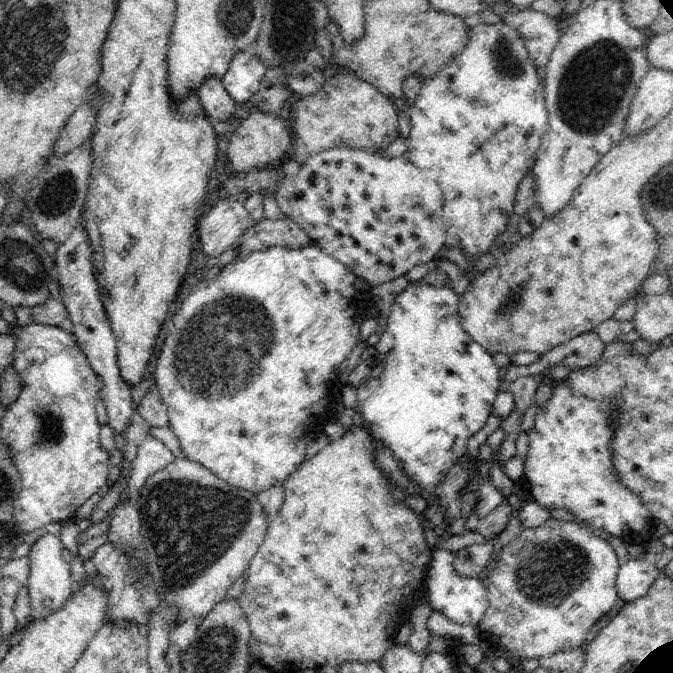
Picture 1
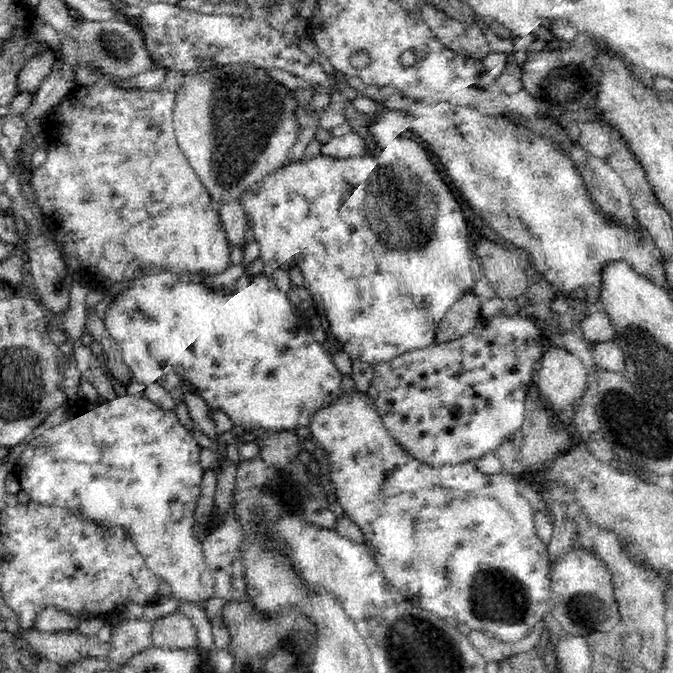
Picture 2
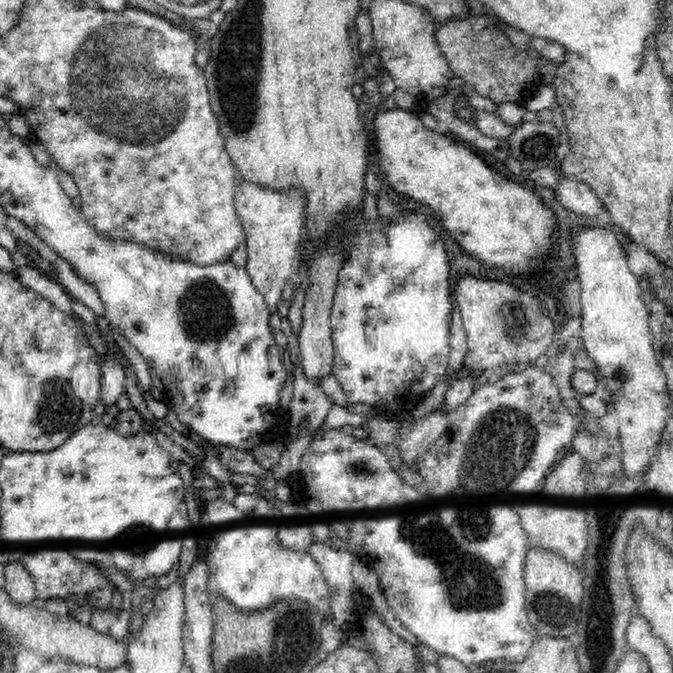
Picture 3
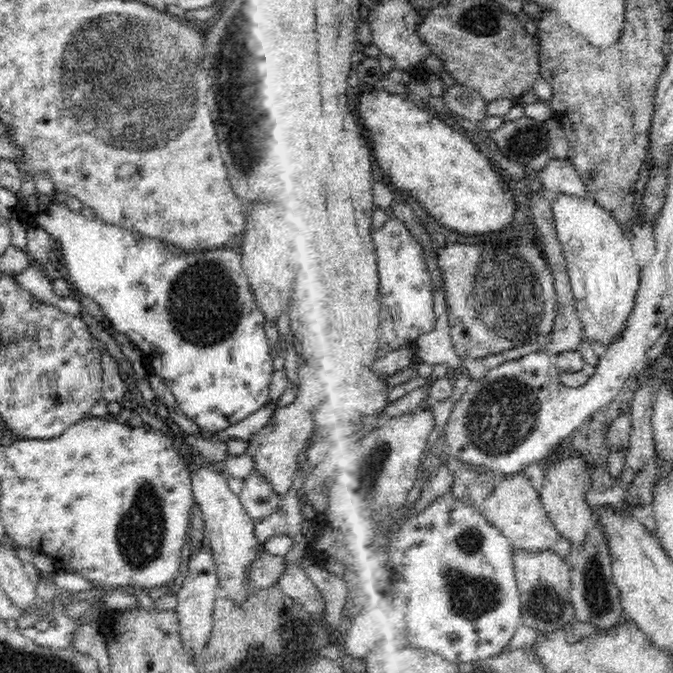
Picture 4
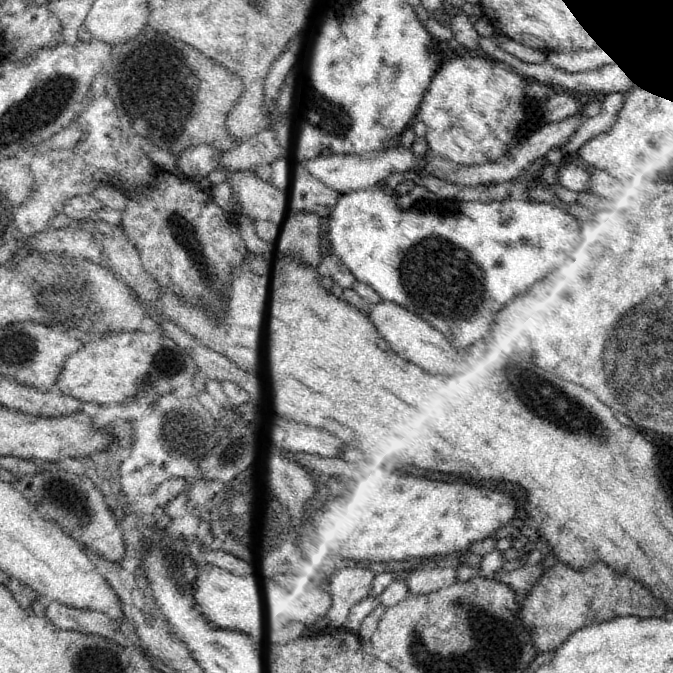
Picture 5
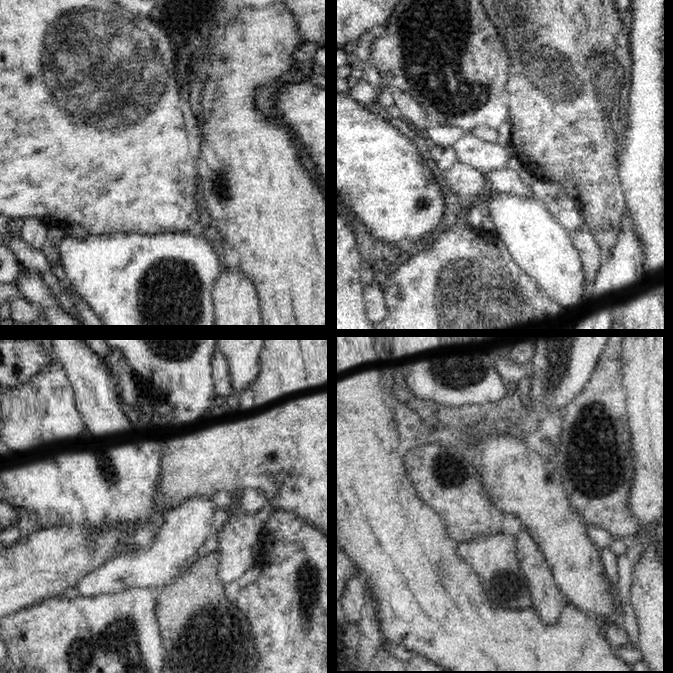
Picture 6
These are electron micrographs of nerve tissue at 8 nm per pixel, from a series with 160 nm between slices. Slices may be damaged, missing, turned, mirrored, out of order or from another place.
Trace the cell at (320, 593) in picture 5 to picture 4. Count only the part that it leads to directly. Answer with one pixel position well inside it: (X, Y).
(559, 176)

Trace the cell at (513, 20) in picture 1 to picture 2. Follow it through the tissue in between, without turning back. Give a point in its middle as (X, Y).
(490, 647)

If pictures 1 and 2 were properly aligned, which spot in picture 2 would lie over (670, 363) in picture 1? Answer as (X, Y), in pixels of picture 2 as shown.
(151, 578)

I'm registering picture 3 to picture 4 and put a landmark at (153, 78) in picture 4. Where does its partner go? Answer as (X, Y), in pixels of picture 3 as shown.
(151, 77)

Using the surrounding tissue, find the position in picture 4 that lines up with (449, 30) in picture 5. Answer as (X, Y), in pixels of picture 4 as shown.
(1, 449)

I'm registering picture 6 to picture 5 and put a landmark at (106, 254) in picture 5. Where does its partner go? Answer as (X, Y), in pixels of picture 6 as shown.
(381, 587)

